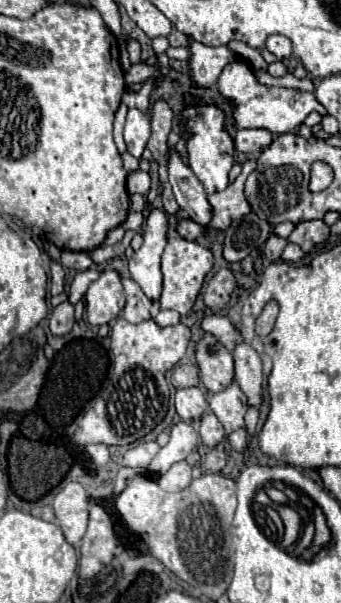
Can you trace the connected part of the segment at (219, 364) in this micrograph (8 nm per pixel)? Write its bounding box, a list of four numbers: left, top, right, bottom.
[196,334,234,392]

